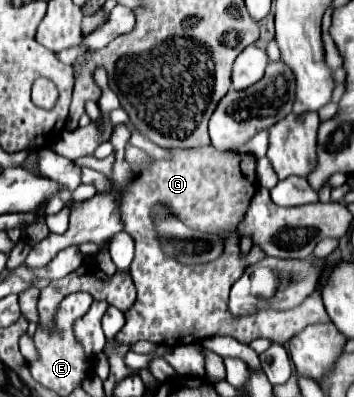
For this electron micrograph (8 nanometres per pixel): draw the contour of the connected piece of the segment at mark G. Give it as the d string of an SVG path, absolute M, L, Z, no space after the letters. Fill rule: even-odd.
M212 145L204 149L178 149L168 161L156 161L152 173L144 173L122 195L122 217L126 233L136 243L136 255L130 265L132 281L138 289L136 303L128 309L126 325L116 333L120 343L150 341L154 345L188 345L214 335L230 335L240 343L264 337L274 345L284 345L290 337L300 333L310 323L330 321L324 311L320 289L304 305L290 311L264 311L252 317L232 317L228 313L228 291L232 283L244 273L248 265L260 261L264 253L252 247L246 259L240 257L238 237L234 233L248 201L256 193L256 159L252 155L236 155L230 151L216 151ZM154 205L164 205L186 227L202 233L224 231L228 241L220 259L206 265L183 265L175 257L162 253L154 225Z

